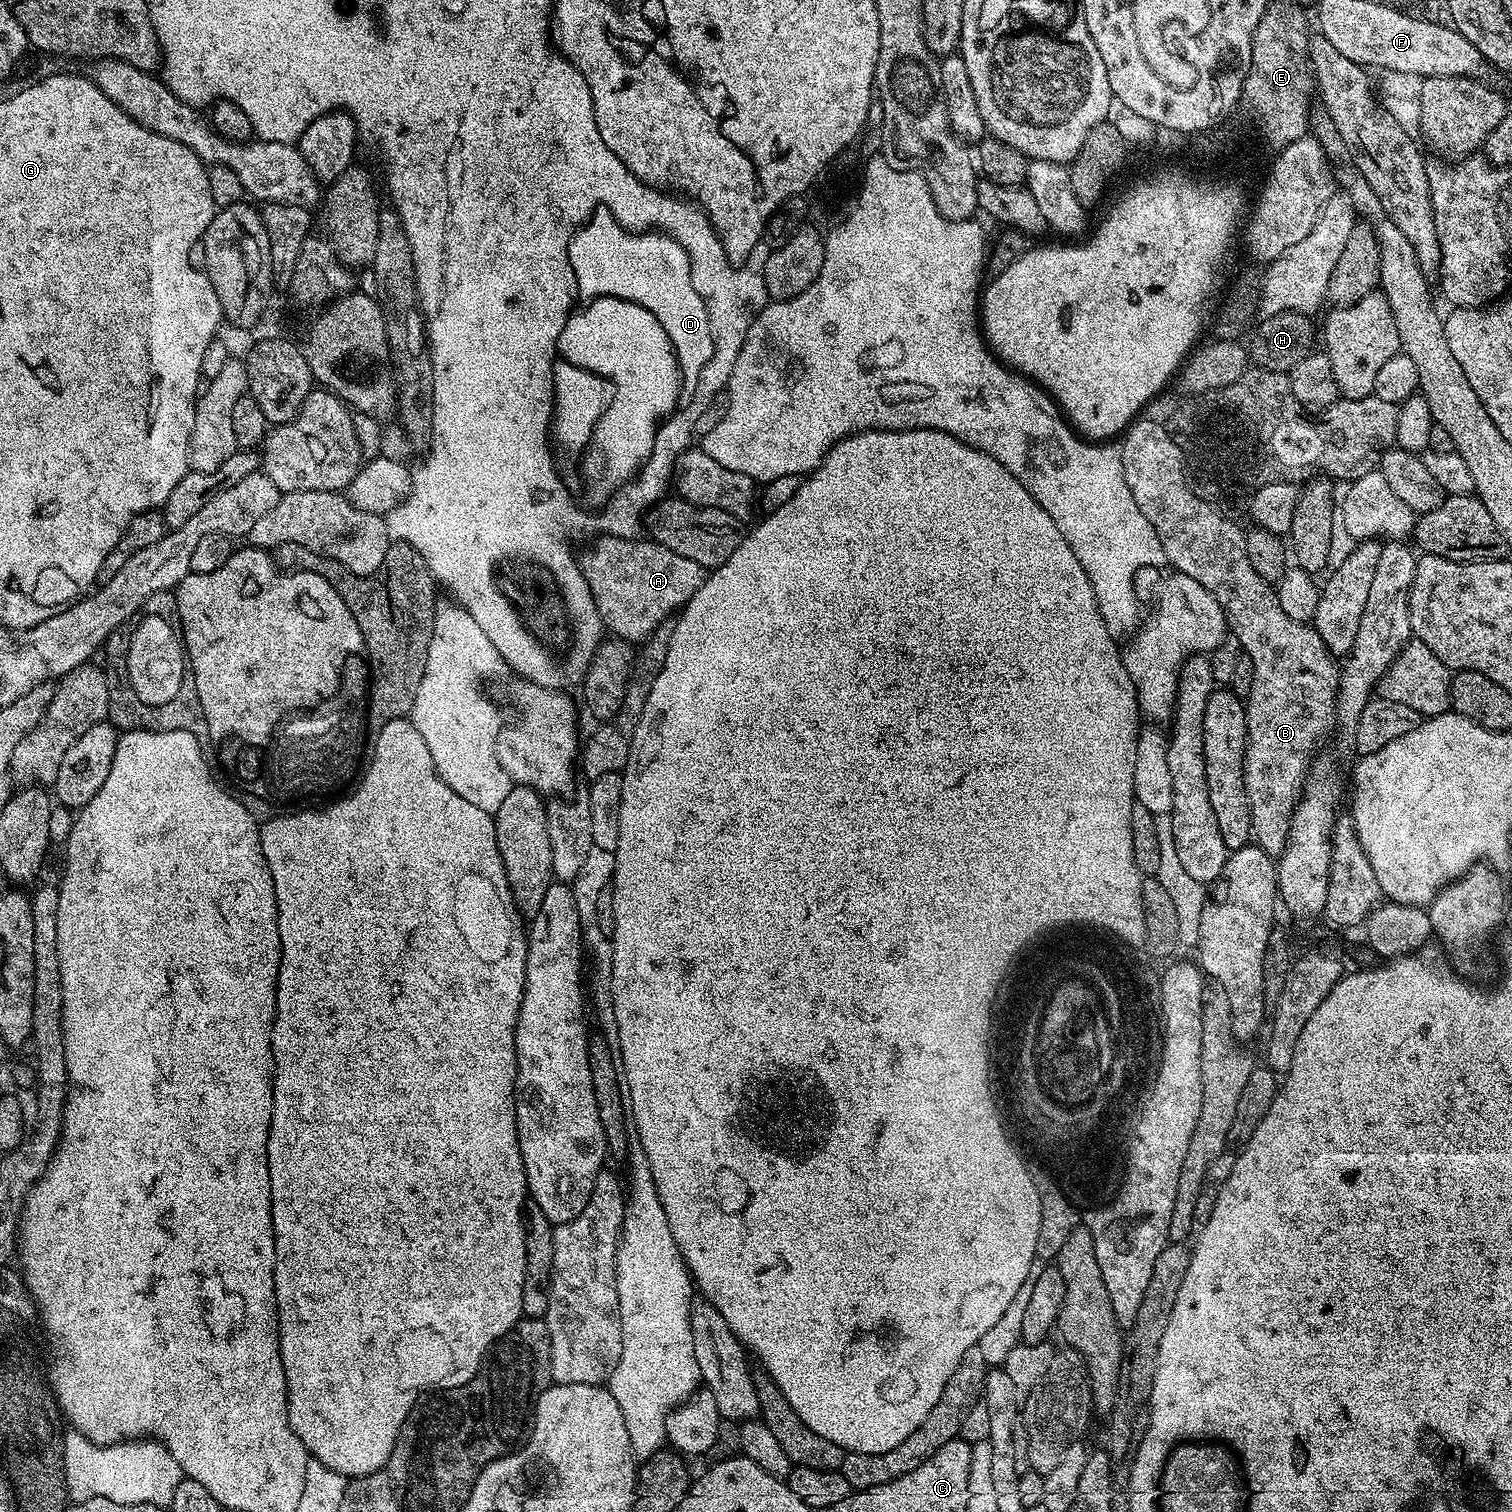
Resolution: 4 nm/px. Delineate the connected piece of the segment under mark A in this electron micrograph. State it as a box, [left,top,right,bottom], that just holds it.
[578,536,706,642]

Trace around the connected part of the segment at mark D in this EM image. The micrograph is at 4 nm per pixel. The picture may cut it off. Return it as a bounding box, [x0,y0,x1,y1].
[564,212,715,360]

